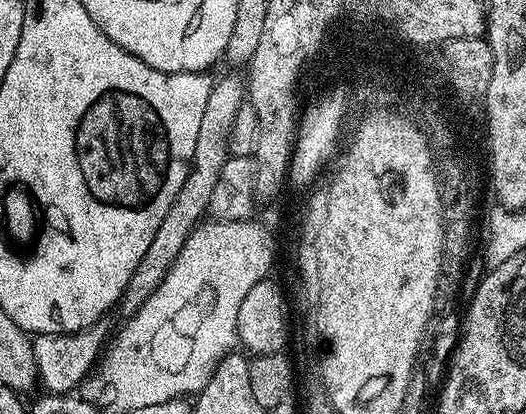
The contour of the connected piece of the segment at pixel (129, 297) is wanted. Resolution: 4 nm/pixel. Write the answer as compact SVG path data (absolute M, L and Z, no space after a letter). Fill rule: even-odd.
M235 75L214 80L209 101L205 101L201 113L201 129L197 129L197 145L191 158L193 166L187 172L185 185L181 185L173 205L169 205L165 221L161 221L157 233L153 233L153 242L150 243L149 249L145 249L145 257L141 257L137 269L133 269L133 277L129 277L129 285L124 289L117 304L117 311L120 311L123 317L135 315L141 309L141 305L145 305L149 297L153 297L161 281L165 281L173 261L177 261L177 253L181 253L185 241L189 241L195 228L206 216L203 214L208 214L211 194L223 175L223 166L229 158L229 136L233 129L233 121L237 121L237 113L245 106L248 95L246 82L243 79L239 80Z

